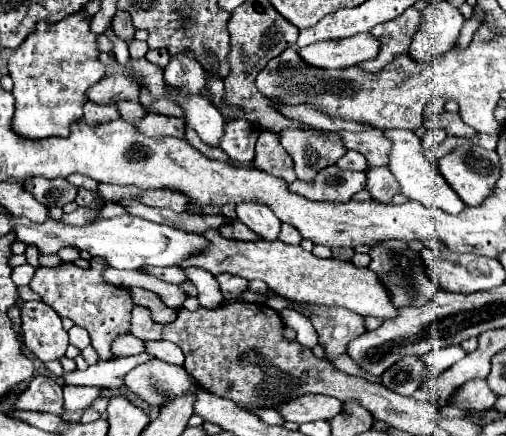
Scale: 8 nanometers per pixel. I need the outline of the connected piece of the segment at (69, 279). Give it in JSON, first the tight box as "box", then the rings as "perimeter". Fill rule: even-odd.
{"box":[30,260,134,360],"perimeter":[[[92,260],[92,268],[84,270],[78,268],[72,262],[62,262],[60,266],[54,268],[38,268],[30,288],[42,296],[42,300],[46,304],[50,304],[62,318],[70,318],[76,326],[82,326],[88,330],[90,338],[92,338],[92,346],[98,352],[98,356],[102,360],[110,360],[110,344],[112,340],[122,334],[128,332],[130,328],[130,310],[134,306],[132,296],[126,288],[118,288],[112,284],[106,284],[102,280],[102,268],[104,262],[102,260]]]}

